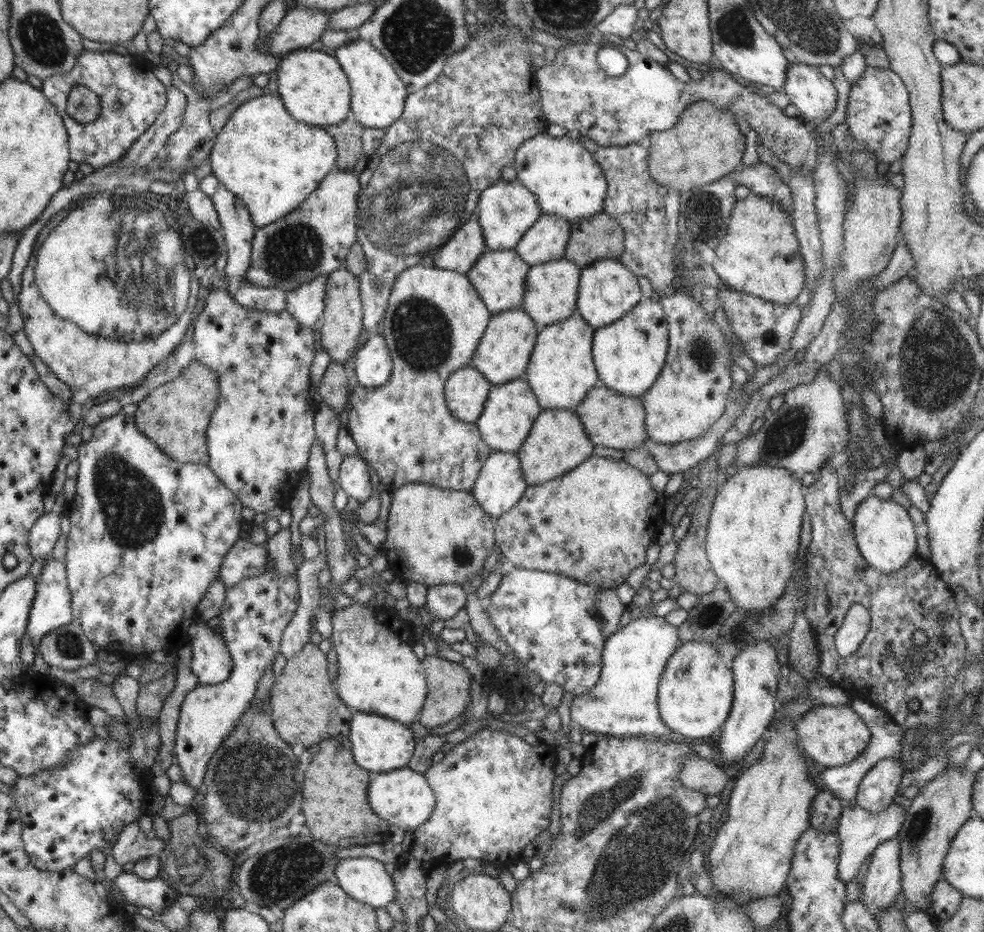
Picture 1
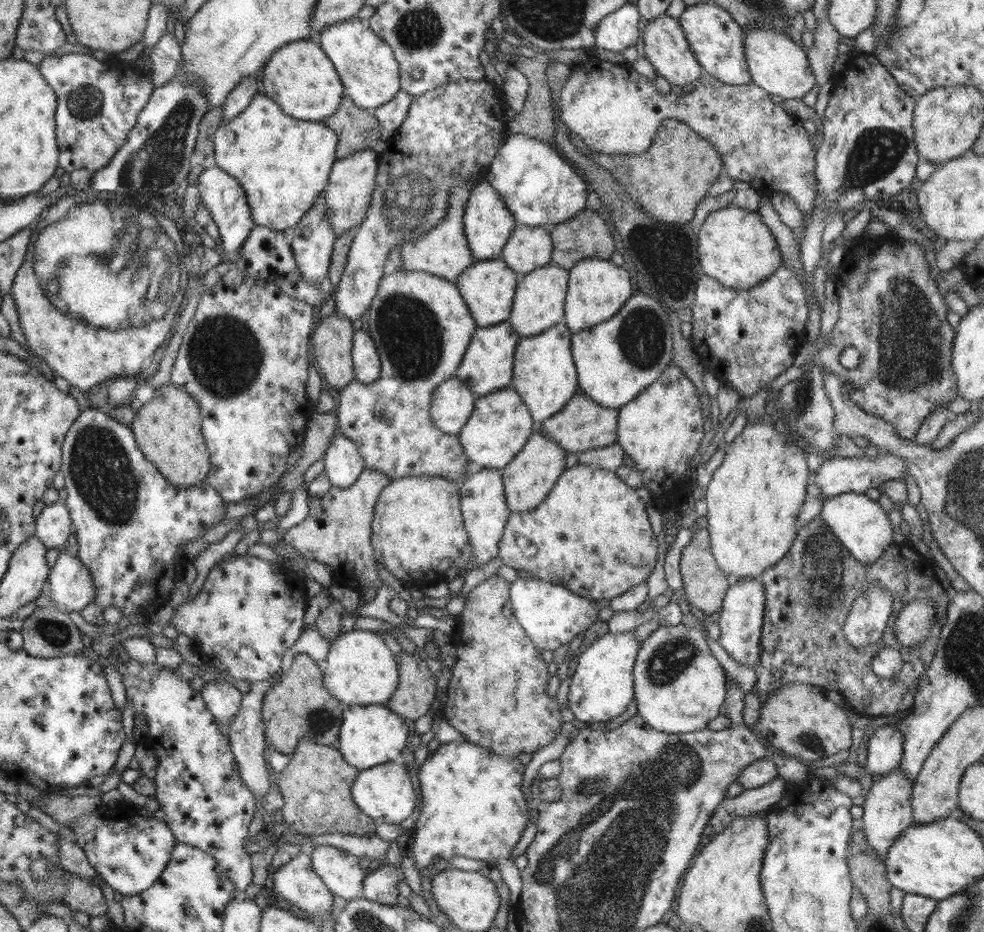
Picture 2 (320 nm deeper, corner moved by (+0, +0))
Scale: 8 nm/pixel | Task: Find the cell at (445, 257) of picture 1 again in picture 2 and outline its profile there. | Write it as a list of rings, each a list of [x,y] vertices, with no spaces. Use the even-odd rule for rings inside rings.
[[[468,183],[467,185],[452,187],[449,190],[452,194],[447,208],[448,216],[444,218],[444,222],[440,226],[425,232],[423,237],[416,239],[414,242],[401,244],[402,269],[424,271],[455,283],[464,269],[467,269],[476,261],[464,234],[465,208],[469,193],[474,185],[474,183]]]

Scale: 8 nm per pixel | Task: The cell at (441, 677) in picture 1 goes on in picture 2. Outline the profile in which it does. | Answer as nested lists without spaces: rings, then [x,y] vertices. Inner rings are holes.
[[[398,652],[397,669],[399,672],[398,686],[395,688],[392,698],[384,706],[404,719],[410,718],[416,721],[429,710],[432,711],[432,703],[437,692],[436,680],[426,665],[425,657],[416,656],[416,653]]]

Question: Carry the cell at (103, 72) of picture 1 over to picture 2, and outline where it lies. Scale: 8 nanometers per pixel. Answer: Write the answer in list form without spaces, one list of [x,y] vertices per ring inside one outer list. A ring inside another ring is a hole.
[[[69,53],[62,56],[44,57],[38,70],[48,86],[54,90],[58,98],[56,108],[56,139],[60,150],[58,164],[65,172],[72,172],[79,168],[87,168],[92,173],[102,170],[116,152],[126,143],[128,133],[136,127],[138,115],[146,106],[155,84],[149,76],[133,70],[131,63],[110,62],[102,63],[92,55],[86,53]]]

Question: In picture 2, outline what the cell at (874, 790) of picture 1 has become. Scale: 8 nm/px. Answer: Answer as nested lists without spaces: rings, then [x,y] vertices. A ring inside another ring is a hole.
[[[882,725],[869,737],[864,767],[872,774],[885,775],[900,766],[902,757],[902,733],[892,725]]]

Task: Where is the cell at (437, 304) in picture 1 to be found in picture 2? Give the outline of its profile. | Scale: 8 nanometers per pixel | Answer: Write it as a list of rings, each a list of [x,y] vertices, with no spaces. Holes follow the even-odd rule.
[[[402,268],[380,279],[364,329],[375,342],[381,371],[379,377],[370,384],[354,379],[342,388],[339,391],[337,412],[341,434],[356,444],[366,467],[383,472],[391,480],[430,475],[459,484],[464,481],[465,472],[473,465],[464,454],[458,435],[444,434],[433,423],[430,405],[433,390],[441,382],[455,376],[477,327],[454,282],[424,271]]]

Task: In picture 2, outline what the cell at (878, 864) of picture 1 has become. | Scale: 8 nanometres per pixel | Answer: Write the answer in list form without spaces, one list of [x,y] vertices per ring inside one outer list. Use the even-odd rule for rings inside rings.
[[[900,766],[892,769],[889,773],[882,775],[880,780],[872,783],[872,787],[865,796],[863,808],[863,817],[860,819],[861,828],[865,837],[867,838],[868,846],[874,850],[875,855],[885,864],[885,858],[888,852],[890,852],[890,846],[896,844],[896,838],[898,838],[904,830],[914,824],[913,810],[911,807],[911,783],[905,774],[901,771]]]

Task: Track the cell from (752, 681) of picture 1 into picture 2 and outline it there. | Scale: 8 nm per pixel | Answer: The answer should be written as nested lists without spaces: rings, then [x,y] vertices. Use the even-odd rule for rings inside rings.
[[[754,578],[732,580],[732,586],[726,592],[718,620],[720,645],[742,666],[753,668],[761,653],[760,638],[764,626],[765,594],[760,581]]]

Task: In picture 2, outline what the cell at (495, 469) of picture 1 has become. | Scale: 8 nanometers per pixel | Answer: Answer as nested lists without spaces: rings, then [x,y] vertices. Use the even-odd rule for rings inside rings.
[[[479,467],[470,472],[460,483],[460,510],[463,514],[464,528],[468,533],[471,544],[474,564],[482,568],[486,563],[498,557],[499,542],[502,538],[510,509],[504,496],[503,480],[498,469]]]

